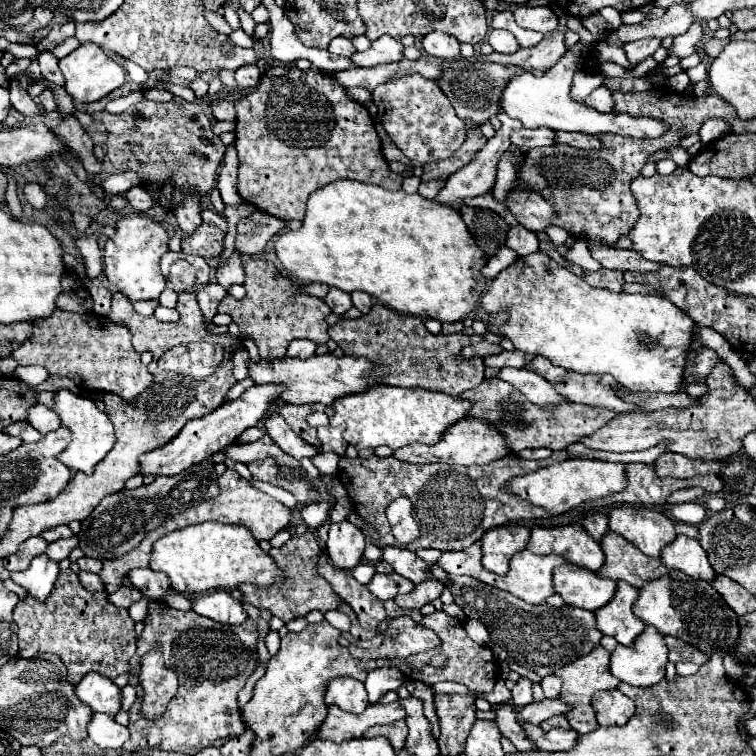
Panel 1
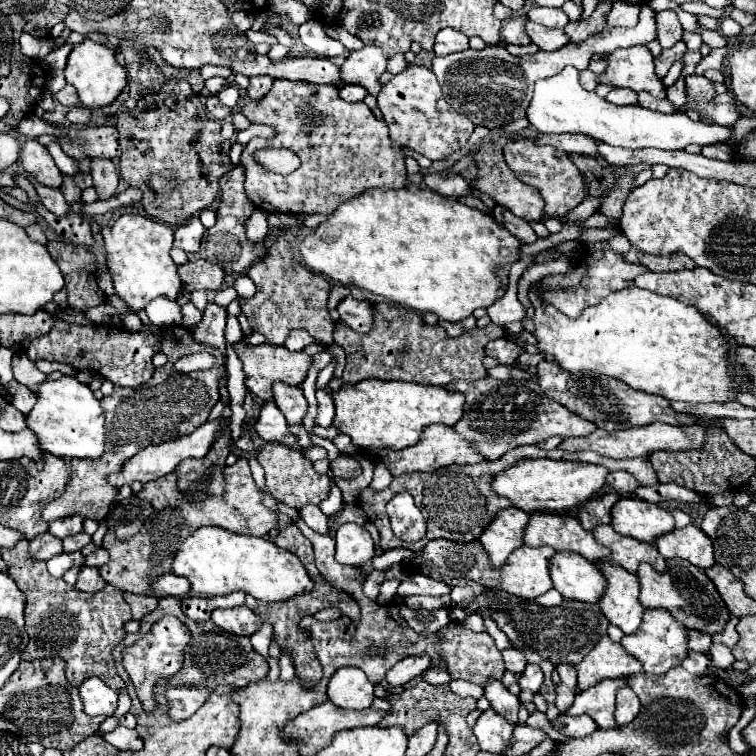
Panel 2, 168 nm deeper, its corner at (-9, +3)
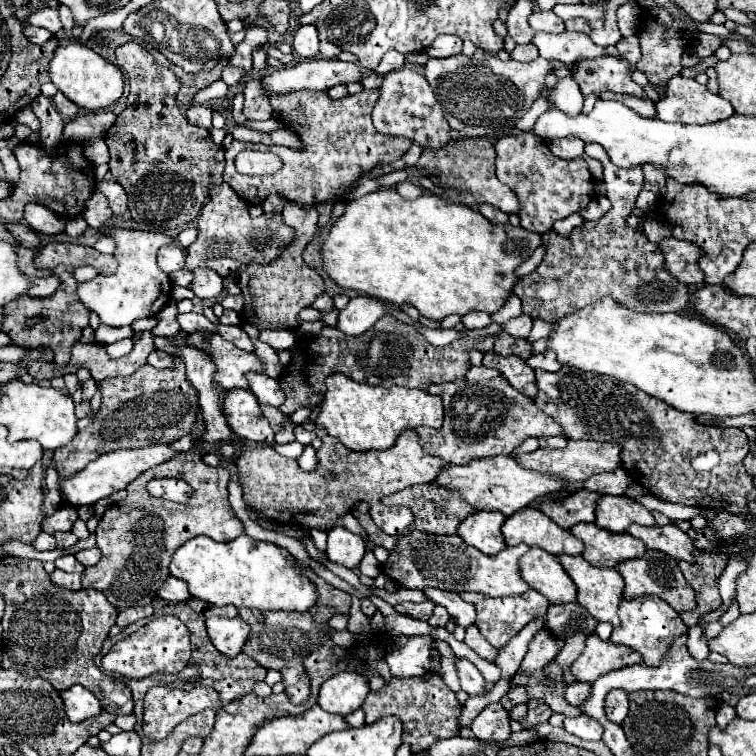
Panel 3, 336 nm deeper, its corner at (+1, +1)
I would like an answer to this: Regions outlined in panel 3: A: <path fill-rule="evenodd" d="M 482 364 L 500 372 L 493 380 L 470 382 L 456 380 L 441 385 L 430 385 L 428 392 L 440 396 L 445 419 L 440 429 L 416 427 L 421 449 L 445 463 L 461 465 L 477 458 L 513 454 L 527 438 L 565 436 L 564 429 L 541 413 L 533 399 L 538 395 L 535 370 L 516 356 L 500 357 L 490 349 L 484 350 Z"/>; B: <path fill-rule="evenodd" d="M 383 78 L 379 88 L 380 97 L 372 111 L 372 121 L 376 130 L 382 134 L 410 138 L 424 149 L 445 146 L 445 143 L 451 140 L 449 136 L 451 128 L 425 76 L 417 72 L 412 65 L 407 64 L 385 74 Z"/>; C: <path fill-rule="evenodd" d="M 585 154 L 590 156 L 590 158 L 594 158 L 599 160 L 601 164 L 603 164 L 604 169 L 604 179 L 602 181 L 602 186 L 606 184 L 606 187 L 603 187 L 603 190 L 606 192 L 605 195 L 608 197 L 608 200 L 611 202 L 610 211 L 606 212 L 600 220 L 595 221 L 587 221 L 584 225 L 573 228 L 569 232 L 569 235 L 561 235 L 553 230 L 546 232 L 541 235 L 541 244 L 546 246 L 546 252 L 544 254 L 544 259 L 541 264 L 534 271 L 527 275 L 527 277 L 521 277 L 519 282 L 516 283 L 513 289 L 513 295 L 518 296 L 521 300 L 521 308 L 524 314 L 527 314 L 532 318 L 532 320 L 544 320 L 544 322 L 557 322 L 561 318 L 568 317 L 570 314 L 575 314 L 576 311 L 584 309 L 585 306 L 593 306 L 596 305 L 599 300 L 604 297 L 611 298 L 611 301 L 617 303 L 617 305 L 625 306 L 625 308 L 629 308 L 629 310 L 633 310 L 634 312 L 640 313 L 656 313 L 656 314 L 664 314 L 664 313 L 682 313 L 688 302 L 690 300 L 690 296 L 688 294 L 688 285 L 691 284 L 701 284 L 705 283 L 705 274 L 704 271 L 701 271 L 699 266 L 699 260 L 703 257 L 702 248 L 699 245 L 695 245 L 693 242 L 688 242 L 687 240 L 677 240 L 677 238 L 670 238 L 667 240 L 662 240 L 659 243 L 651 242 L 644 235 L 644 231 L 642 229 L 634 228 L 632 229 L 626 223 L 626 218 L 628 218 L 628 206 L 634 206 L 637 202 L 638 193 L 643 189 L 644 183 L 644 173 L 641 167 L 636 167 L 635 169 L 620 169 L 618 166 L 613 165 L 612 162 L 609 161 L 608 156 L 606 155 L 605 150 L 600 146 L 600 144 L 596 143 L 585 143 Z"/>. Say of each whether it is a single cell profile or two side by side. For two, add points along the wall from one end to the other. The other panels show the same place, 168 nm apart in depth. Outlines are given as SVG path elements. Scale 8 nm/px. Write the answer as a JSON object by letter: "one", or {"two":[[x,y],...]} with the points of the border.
{"A":{"two":[[500,375],[514,388],[532,399]]},"B":"one","C":{"two":[[659,243],[658,247],[664,255],[665,267],[687,285]]}}

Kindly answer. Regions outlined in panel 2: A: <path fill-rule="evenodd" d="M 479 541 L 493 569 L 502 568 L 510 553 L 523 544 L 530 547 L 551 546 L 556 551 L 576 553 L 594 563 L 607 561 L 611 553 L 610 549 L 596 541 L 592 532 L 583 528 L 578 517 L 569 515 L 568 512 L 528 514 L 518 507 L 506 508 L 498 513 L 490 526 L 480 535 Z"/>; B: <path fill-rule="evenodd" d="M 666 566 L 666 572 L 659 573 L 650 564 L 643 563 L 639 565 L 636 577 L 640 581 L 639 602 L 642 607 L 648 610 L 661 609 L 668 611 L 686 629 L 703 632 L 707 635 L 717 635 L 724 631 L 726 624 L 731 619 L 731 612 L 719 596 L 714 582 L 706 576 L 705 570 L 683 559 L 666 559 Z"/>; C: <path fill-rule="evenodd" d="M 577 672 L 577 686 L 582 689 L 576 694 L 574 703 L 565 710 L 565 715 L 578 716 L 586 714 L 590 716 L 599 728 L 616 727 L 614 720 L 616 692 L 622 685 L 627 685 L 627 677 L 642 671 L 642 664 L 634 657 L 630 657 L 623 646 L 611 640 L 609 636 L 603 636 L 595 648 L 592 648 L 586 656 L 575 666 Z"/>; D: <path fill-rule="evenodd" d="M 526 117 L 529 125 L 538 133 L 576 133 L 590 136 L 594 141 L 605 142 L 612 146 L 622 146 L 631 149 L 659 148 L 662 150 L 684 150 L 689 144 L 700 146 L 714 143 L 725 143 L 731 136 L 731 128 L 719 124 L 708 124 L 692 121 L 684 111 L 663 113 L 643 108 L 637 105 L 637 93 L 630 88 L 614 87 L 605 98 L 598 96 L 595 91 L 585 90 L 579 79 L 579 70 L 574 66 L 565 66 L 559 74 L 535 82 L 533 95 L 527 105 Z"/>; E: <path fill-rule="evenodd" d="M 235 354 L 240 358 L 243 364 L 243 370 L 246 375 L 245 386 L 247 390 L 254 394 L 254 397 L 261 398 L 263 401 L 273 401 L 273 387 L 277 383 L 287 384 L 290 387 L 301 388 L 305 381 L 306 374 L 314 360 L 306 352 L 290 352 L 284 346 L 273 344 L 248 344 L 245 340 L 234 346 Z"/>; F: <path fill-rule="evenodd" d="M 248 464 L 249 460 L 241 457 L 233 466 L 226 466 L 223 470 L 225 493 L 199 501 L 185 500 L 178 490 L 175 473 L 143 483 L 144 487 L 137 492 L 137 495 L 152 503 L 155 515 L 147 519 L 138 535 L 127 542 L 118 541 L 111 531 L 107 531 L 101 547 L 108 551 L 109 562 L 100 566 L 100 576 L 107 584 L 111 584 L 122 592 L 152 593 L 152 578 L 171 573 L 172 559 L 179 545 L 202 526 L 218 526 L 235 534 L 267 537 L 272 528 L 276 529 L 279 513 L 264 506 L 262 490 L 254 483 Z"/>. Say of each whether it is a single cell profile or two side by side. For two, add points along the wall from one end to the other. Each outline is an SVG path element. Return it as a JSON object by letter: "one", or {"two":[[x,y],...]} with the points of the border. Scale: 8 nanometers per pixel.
{"A":{"two":[[531,514],[523,532],[524,543]]},"B":"one","C":{"two":[[626,677],[604,679],[582,689]]},"D":{"two":[[604,99],[616,104],[636,105]]},"E":"one","F":"one"}

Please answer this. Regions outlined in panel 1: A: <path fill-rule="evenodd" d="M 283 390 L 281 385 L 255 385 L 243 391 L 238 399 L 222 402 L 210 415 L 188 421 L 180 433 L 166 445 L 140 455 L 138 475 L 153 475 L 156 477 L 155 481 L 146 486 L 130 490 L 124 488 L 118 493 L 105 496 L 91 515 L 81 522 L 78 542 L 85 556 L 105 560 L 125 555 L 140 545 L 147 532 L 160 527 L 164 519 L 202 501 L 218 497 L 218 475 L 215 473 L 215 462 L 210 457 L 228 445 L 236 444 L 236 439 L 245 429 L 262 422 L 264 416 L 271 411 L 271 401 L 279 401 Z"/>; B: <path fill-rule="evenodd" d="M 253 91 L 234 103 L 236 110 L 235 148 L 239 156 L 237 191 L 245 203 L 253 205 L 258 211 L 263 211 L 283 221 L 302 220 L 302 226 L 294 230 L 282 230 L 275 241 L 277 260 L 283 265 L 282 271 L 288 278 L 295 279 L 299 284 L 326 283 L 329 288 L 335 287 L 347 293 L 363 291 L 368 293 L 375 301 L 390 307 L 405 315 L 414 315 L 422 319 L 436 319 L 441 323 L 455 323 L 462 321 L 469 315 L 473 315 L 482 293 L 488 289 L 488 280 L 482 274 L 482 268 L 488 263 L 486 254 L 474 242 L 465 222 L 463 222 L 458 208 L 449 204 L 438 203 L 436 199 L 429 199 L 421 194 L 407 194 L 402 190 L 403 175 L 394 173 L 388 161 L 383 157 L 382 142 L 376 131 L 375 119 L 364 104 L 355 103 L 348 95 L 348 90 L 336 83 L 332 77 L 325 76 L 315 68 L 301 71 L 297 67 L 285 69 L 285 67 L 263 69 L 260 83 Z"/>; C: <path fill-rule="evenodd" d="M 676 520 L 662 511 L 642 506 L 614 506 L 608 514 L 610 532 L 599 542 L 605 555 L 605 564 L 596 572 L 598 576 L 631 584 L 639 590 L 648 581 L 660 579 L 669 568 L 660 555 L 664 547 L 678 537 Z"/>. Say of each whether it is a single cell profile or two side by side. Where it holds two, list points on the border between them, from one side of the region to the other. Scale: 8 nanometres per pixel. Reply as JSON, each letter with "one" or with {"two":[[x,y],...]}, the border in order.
{"A":{"two":[[209,458],[207,457],[176,474],[159,475],[156,477]]},"B":{"two":[[401,190],[389,190],[353,179],[335,180],[318,188],[306,200],[302,220]]},"C":{"two":[[610,531],[612,530],[623,536],[644,554],[659,557]]}}

